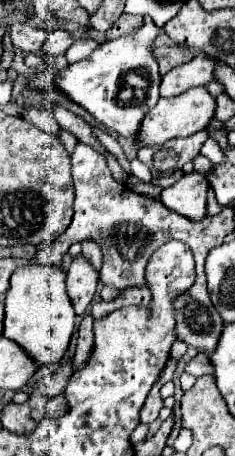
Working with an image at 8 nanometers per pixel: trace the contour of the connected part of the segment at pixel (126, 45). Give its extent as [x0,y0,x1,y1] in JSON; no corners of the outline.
[30,17,162,139]

